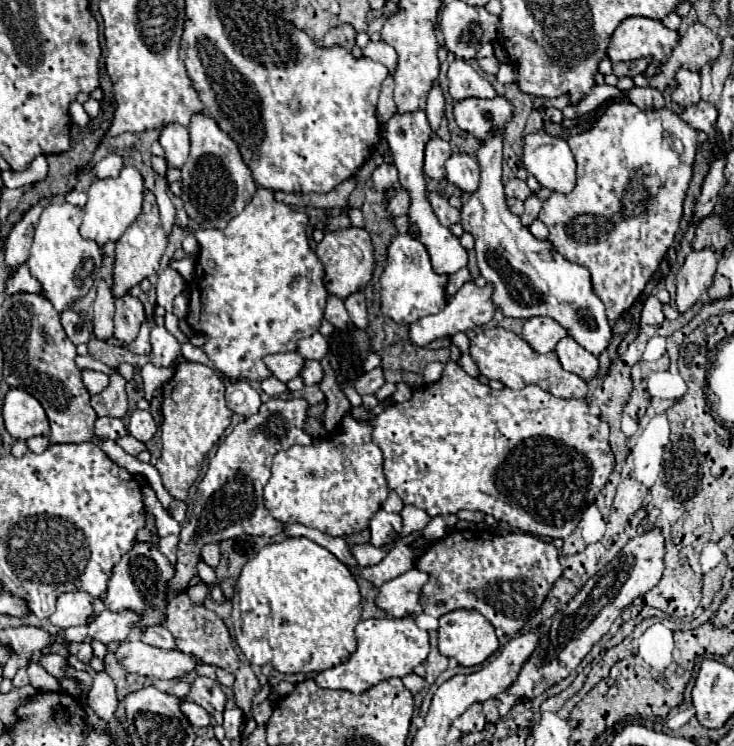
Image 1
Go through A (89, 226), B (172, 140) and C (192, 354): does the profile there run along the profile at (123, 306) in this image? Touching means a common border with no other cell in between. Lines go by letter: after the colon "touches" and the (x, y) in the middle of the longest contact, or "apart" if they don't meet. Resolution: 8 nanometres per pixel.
A: apart
B: apart
C: apart

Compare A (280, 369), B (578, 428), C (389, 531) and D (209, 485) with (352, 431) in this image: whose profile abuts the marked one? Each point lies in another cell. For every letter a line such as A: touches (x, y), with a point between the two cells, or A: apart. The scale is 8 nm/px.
A: apart
B: touches (380, 450)
C: touches (371, 517)
D: touches (270, 477)

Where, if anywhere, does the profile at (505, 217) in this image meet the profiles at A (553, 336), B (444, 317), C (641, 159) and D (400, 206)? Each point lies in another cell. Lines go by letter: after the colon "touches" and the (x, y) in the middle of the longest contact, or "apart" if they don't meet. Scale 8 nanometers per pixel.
A: touches (553, 319)
B: touches (492, 294)
C: touches (590, 278)
D: apart

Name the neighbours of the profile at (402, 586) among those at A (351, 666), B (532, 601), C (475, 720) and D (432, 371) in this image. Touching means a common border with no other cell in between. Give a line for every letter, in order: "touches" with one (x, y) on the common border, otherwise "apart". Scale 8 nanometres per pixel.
A: touches (403, 616)
B: touches (423, 586)
C: apart
D: apart

